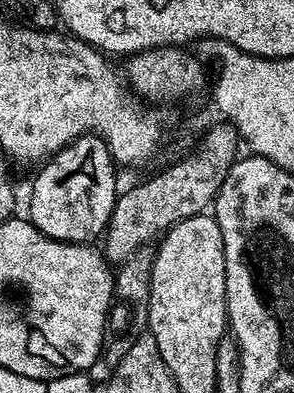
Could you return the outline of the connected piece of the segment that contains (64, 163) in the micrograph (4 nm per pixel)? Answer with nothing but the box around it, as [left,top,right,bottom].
[27,134,118,243]

